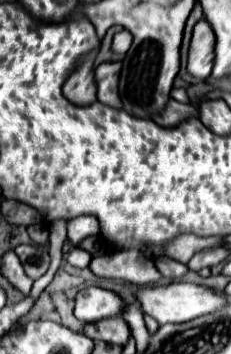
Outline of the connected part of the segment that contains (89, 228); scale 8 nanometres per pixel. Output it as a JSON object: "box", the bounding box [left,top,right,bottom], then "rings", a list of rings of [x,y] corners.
{"box":[66,215,100,245],"rings":[[[80,215],[80,217],[74,217],[66,223],[66,233],[68,233],[68,239],[76,245],[84,237],[100,235],[100,223],[92,215]]]}

